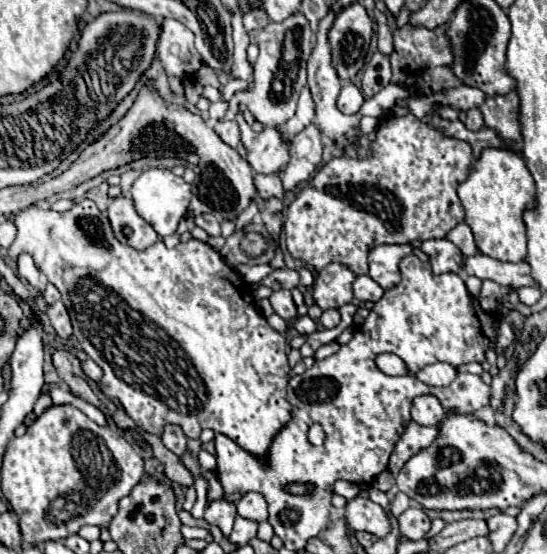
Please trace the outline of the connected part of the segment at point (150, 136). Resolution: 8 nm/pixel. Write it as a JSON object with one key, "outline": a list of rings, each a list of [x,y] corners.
{"outline":[[[144,87],[124,119],[120,119],[100,141],[90,143],[74,165],[64,171],[60,177],[42,183],[48,197],[68,191],[108,169],[120,167],[142,155],[148,157],[180,157],[184,161],[196,161],[194,165],[194,197],[188,209],[188,215],[196,217],[198,213],[212,213],[218,219],[236,219],[236,213],[242,211],[258,197],[254,187],[254,171],[246,159],[242,159],[236,149],[228,147],[212,129],[206,127],[200,115],[194,115],[186,109],[170,109],[162,99]]]}

